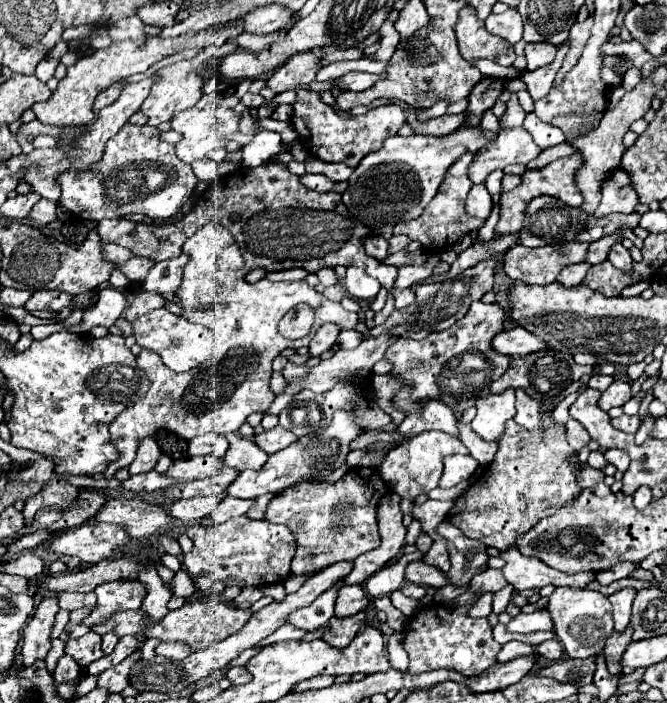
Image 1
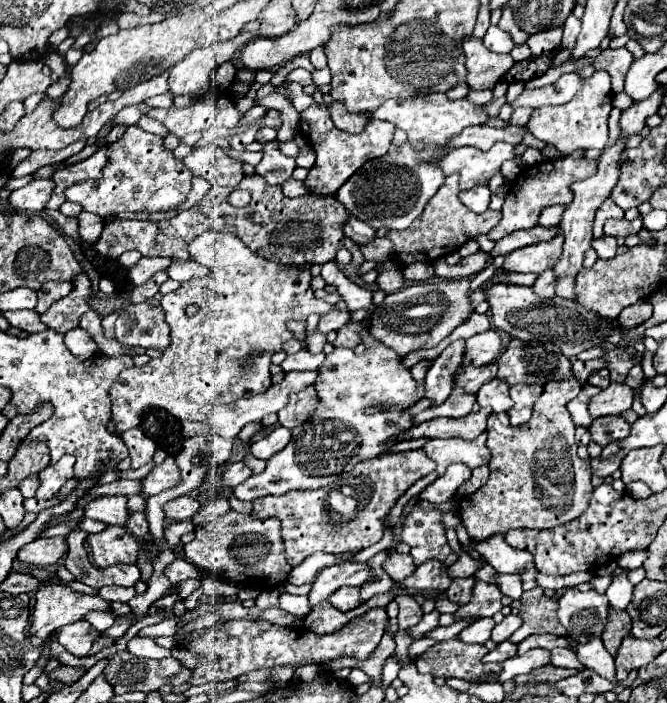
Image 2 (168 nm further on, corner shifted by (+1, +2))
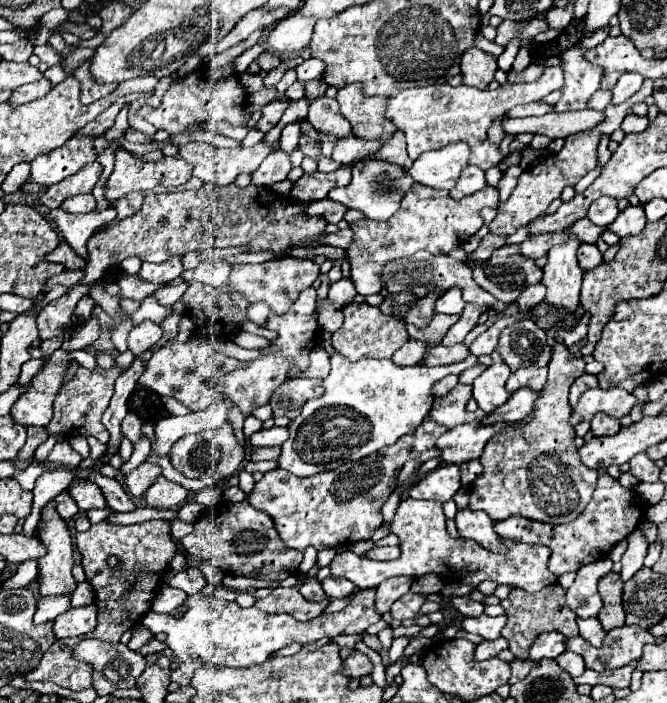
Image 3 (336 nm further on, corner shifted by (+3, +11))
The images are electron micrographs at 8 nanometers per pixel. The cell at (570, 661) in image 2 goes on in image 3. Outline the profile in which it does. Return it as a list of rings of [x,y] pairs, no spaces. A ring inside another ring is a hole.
[[[570,650],[562,652],[562,654],[556,658],[556,662],[558,662],[558,666],[564,668],[572,678],[576,678],[576,676],[580,676],[580,674],[584,672],[584,660],[582,660],[582,656],[578,656],[578,654],[570,652]]]

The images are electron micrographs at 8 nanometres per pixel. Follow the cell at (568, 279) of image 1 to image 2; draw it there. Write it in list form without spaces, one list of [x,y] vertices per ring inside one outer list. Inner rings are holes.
[[[548,269],[548,273],[542,273],[542,275],[536,279],[534,289],[536,289],[536,293],[540,293],[540,297],[554,297],[554,293],[556,293],[556,283],[558,283],[556,273],[554,273],[552,269]]]

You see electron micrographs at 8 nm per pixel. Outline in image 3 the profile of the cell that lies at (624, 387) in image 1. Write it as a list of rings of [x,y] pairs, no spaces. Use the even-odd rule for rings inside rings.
[[[594,388],[594,390],[586,390],[576,408],[572,410],[570,416],[570,424],[576,426],[578,422],[590,422],[594,418],[596,412],[604,412],[608,416],[614,418],[622,418],[626,414],[630,414],[630,410],[634,406],[638,406],[640,400],[628,392],[622,392],[622,388],[610,388],[610,390],[602,390],[602,388]]]

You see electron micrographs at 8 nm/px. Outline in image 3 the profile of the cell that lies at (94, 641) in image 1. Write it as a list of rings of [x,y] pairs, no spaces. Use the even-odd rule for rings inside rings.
[[[96,604],[68,608],[54,620],[56,638],[84,636],[96,628]]]

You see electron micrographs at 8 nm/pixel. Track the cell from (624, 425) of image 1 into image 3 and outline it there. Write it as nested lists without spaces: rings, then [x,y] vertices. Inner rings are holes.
[[[598,412],[598,416],[594,416],[592,420],[594,436],[614,436],[618,430],[620,430],[620,420],[614,420],[604,412]]]

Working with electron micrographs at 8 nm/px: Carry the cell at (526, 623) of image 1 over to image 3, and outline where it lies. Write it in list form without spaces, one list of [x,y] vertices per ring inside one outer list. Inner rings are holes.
[[[486,614],[478,616],[478,618],[464,618],[460,628],[466,630],[466,632],[472,632],[472,634],[478,634],[482,636],[484,640],[494,640],[494,638],[500,638],[500,630],[504,628],[506,624],[506,616],[496,616],[496,618],[490,618]]]

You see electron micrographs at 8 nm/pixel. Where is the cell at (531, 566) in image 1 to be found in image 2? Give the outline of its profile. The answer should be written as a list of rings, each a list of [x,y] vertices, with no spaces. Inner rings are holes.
[[[496,535],[482,543],[472,543],[472,547],[498,571],[498,573],[522,573],[534,557],[528,551],[520,551],[510,547],[504,541],[504,535]]]

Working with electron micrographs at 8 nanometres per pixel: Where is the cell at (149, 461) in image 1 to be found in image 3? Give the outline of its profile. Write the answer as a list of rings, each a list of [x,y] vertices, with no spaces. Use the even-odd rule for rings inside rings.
[[[128,412],[126,418],[122,420],[122,434],[128,436],[130,442],[134,444],[134,442],[138,442],[140,436],[142,436],[142,430],[140,430],[140,428],[142,428],[142,420],[140,420],[134,412]]]

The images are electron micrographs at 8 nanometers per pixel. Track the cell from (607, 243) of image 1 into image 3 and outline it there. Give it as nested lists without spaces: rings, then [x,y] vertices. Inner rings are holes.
[[[582,244],[578,248],[578,264],[580,264],[580,268],[584,272],[588,272],[588,270],[592,270],[592,268],[602,264],[602,254],[596,248],[596,244]]]

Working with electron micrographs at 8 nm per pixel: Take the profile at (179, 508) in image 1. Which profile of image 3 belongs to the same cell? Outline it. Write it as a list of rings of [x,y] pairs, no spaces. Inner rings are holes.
[[[158,476],[154,484],[146,490],[144,498],[152,508],[174,508],[182,504],[188,496],[188,490],[176,482],[168,482],[164,476]]]

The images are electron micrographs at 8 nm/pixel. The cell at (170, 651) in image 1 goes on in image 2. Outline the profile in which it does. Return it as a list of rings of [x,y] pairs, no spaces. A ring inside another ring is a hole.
[[[132,637],[128,641],[128,651],[136,657],[150,657],[150,659],[162,659],[162,657],[170,657],[170,649],[164,649],[160,645],[154,643],[154,639],[148,637]]]

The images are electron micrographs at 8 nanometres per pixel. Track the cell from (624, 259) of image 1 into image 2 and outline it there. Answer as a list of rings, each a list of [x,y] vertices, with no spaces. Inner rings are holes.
[[[614,237],[594,239],[594,241],[592,241],[592,247],[596,249],[596,253],[598,253],[600,259],[612,259],[612,257],[616,257],[616,249],[618,249]]]

